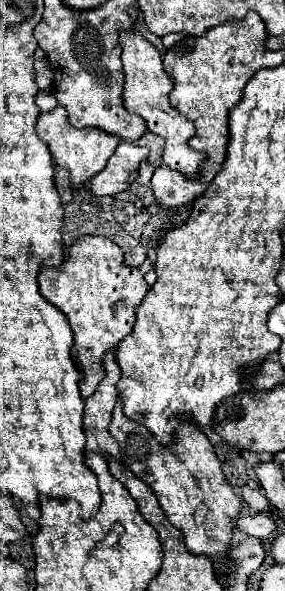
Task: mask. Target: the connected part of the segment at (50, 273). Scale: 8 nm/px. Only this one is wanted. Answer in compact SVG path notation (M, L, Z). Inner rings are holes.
M81 235L57 267L41 267L39 273L39 293L55 307L59 307L73 329L71 357L81 371L79 389L81 397L93 395L95 387L103 379L101 357L107 349L117 345L125 335L131 333L135 323L135 309L141 305L149 285L143 273L133 267L125 267L123 251L99 235Z

